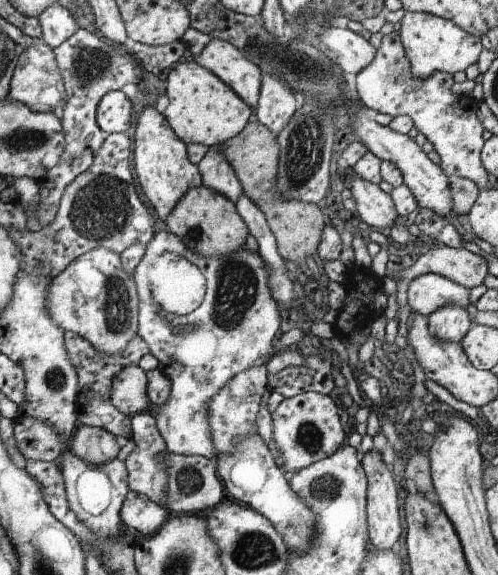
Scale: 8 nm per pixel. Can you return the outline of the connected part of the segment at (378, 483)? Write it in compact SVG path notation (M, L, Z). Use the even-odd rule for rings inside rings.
M372 450L364 456L362 466L365 467L365 474L369 475L368 490L368 522L369 522L369 540L373 547L378 550L392 550L392 547L402 534L402 522L400 522L400 508L398 508L398 486L392 478L392 472L388 466L382 462L380 454Z

